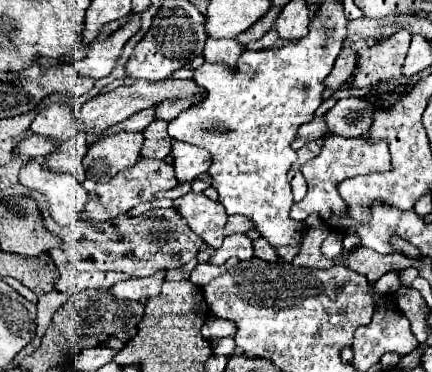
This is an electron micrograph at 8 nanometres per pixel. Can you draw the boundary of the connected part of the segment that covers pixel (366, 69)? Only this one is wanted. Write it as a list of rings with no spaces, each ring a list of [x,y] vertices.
[[[402,30],[394,34],[390,40],[386,40],[386,44],[376,44],[370,50],[360,50],[352,88],[374,86],[380,82],[400,78],[410,38],[412,36],[406,30]]]

